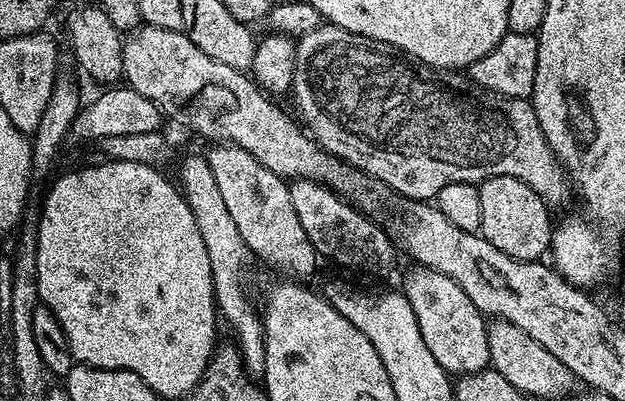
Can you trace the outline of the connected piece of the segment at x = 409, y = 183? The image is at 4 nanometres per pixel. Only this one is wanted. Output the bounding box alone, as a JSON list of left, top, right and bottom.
[290,25,569,209]

